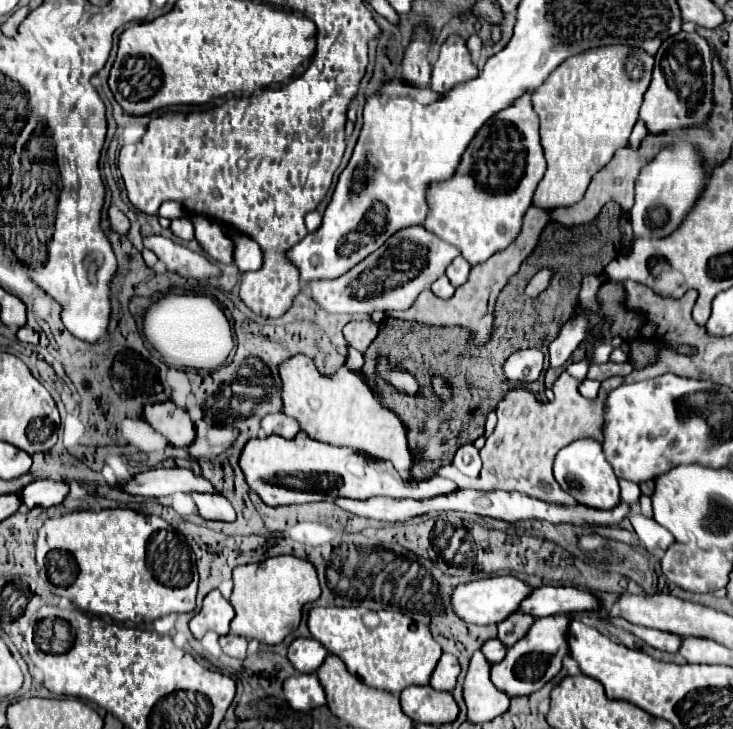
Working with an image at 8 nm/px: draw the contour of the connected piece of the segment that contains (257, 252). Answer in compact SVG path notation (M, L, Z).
M225 229L225 235L233 241L233 263L239 271L255 271L263 263L261 247L247 235L237 233L235 229Z

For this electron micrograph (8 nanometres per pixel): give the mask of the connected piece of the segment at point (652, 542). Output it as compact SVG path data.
M637 513L637 515L631 515L629 521L647 551L655 551L655 549L665 551L671 543L675 543L675 537L665 527L661 527L655 519L647 519Z

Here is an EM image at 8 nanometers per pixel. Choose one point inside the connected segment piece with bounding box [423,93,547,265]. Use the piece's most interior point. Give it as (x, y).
(480, 211)

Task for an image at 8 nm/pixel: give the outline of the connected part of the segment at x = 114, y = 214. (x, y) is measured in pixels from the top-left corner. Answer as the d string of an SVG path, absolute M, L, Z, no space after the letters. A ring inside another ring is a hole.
M111 205L111 209L109 209L109 221L111 221L111 227L115 231L119 231L121 235L127 235L131 223L129 223L129 219L115 205Z

